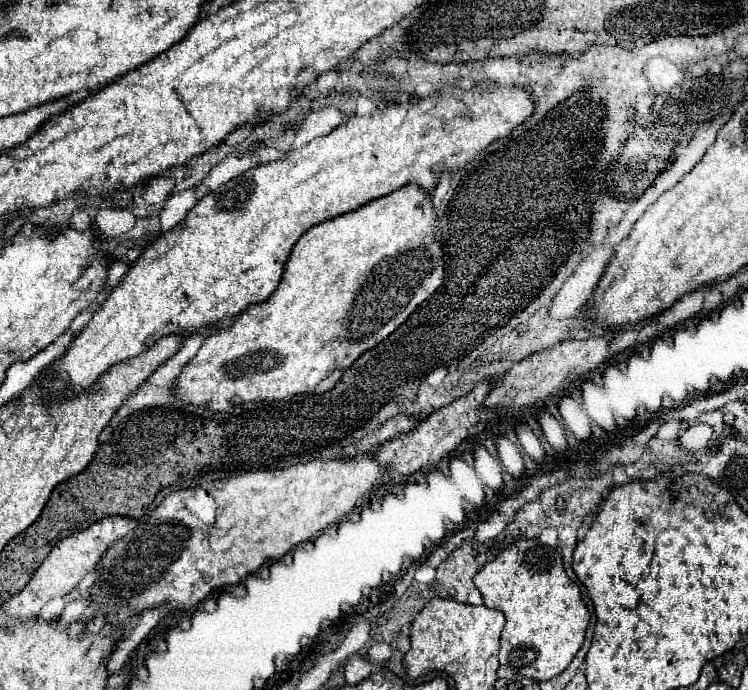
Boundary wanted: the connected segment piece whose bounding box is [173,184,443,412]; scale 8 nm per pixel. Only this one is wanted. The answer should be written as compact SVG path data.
M413 184L403 186L401 190L385 196L385 198L377 198L377 200L373 200L373 202L369 202L369 204L365 204L349 214L341 214L341 218L333 218L329 222L315 226L313 230L307 230L305 236L299 238L299 242L291 250L291 256L289 256L289 262L285 264L287 268L283 272L279 288L265 302L247 306L245 312L241 312L229 328L221 328L219 332L215 332L203 340L197 356L189 364L183 366L179 378L175 380L173 398L187 404L187 406L205 406L213 412L225 412L237 404L278 402L289 398L289 396L313 392L315 386L321 380L325 380L331 372L347 370L363 352L367 352L373 346L377 346L379 342L383 342L393 330L397 330L411 316L411 312L421 302L425 302L441 286L441 282L443 282L443 254L441 254L441 246L435 240L435 232L437 232L437 226L435 226L435 212L431 206L431 196Z

